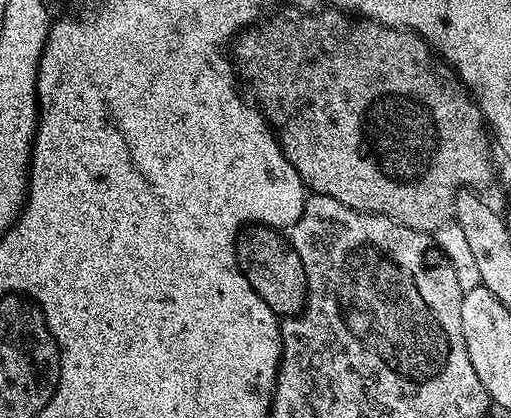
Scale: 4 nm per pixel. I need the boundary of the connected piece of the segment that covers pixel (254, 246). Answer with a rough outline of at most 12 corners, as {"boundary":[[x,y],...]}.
{"boundary":[[277,228],[239,232],[238,268],[274,313],[301,314],[307,274]]}

